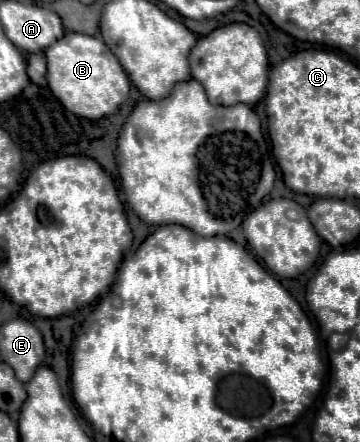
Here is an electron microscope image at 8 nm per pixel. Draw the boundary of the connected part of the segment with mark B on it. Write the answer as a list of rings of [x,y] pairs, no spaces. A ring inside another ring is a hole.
[[[66,32],[64,38],[44,50],[44,56],[48,64],[48,88],[68,112],[80,118],[100,120],[104,116],[116,114],[126,102],[130,92],[130,80],[124,74],[118,58],[108,50],[108,46],[104,46],[102,38]]]

